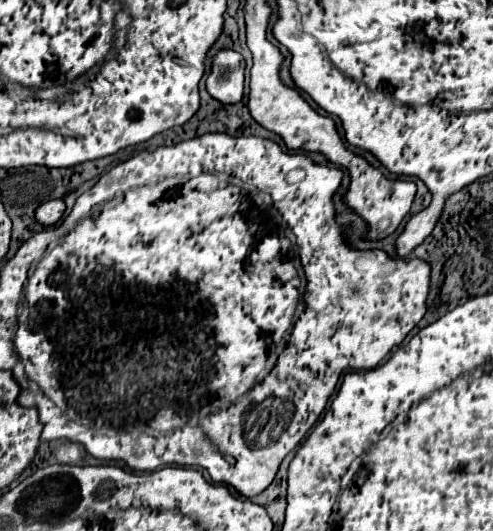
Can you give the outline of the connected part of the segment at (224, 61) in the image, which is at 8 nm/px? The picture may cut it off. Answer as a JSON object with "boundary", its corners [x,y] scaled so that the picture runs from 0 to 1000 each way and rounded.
{"boundary":[[[452,94],[432,113],[432,132],[420,147],[420,173],[448,196],[481,196],[493,185],[493,105],[473,94]]]}

